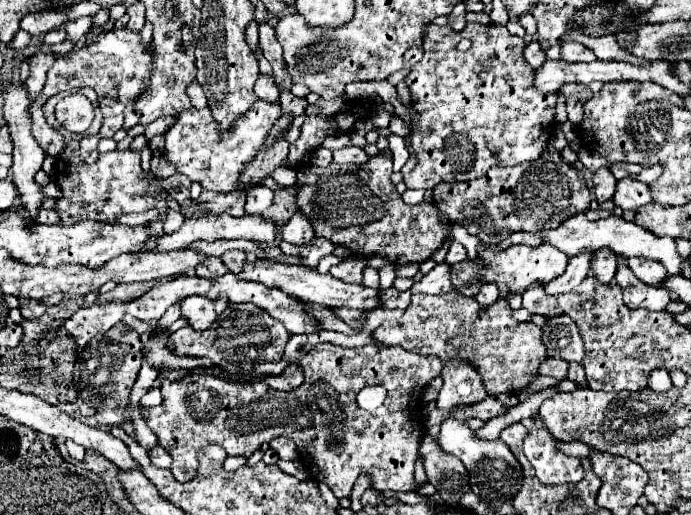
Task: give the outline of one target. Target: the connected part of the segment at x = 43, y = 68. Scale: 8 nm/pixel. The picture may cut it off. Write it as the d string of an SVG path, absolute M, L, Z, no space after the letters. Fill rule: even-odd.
M39 50L31 60L29 60L29 78L27 78L27 90L29 90L29 98L35 100L35 96L41 92L43 84L45 84L45 74L47 70L53 66L55 62L55 54Z

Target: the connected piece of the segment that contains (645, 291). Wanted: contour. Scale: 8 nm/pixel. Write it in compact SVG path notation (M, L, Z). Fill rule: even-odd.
M617 258L617 272L615 282L623 288L623 300L627 308L647 308L647 310L665 310L671 302L669 292L661 288L653 288L641 280L637 280L627 266L627 258Z

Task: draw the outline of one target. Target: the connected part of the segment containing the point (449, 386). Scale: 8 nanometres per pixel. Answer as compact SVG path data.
M449 362L443 366L443 388L437 398L437 408L453 408L461 404L477 404L487 392L481 376L469 362Z

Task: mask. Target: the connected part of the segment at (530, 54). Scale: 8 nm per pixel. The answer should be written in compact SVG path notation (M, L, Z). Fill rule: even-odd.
M531 42L531 46L527 46L525 48L525 60L533 66L533 68L539 68L541 64L545 64L545 60L547 60L547 56L545 56L545 52L541 50L541 46L539 46L539 42Z

